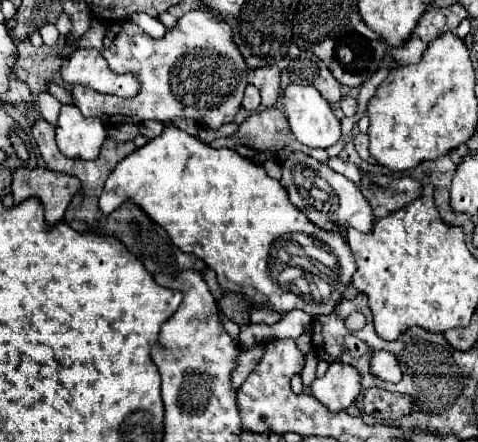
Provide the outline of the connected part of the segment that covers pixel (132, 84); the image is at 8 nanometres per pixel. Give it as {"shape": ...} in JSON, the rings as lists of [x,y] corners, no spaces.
{"shape":[[[79,48],[61,64],[61,76],[67,84],[89,86],[103,94],[133,98],[139,92],[139,80],[133,74],[115,74],[109,70],[99,50]]]}

